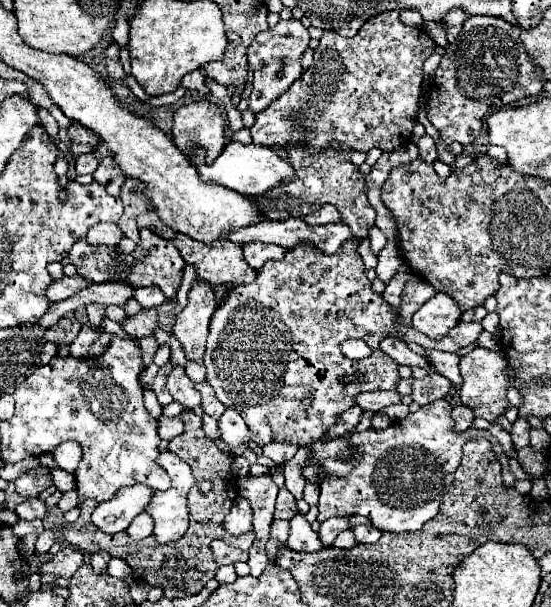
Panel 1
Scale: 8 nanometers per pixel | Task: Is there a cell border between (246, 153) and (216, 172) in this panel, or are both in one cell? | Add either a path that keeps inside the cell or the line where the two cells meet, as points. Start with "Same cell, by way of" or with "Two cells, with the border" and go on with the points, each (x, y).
Same cell, by way of (231, 168)

